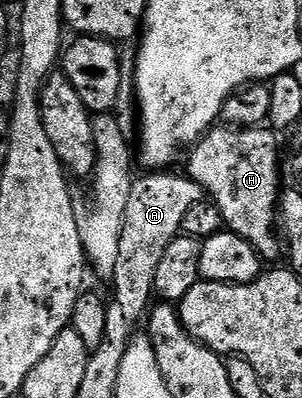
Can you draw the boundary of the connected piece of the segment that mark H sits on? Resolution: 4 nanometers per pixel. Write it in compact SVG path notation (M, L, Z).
M214 126L205 133L203 139L192 149L189 156L187 174L204 190L206 197L216 206L223 218L225 228L241 236L266 261L282 255L283 244L279 239L279 205L283 195L281 172L277 167L281 160L277 157L278 133L268 126L230 130L225 126Z

